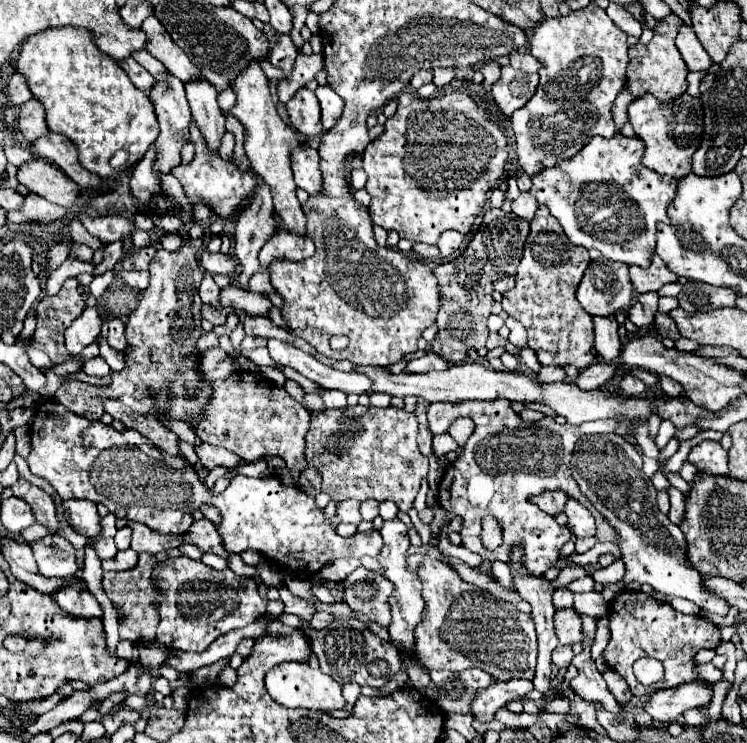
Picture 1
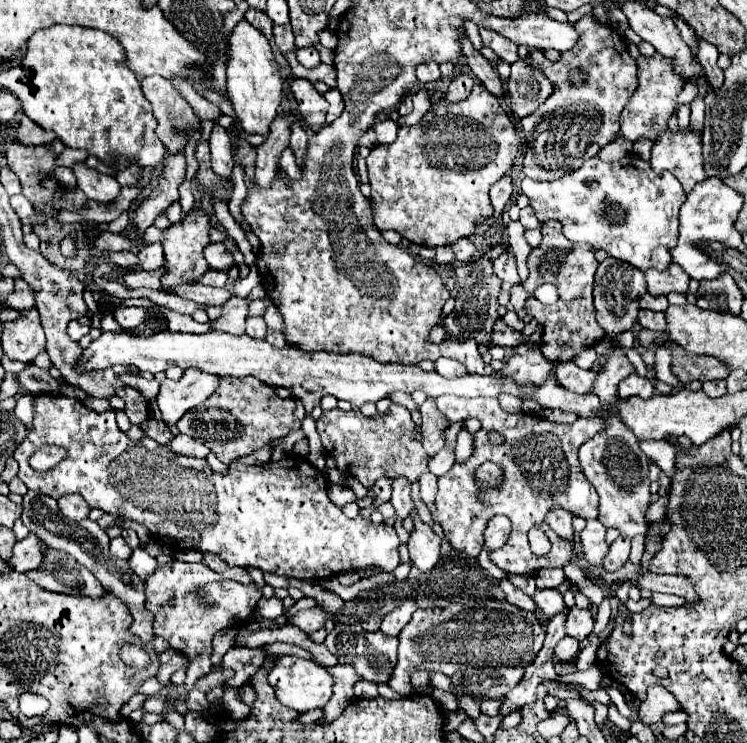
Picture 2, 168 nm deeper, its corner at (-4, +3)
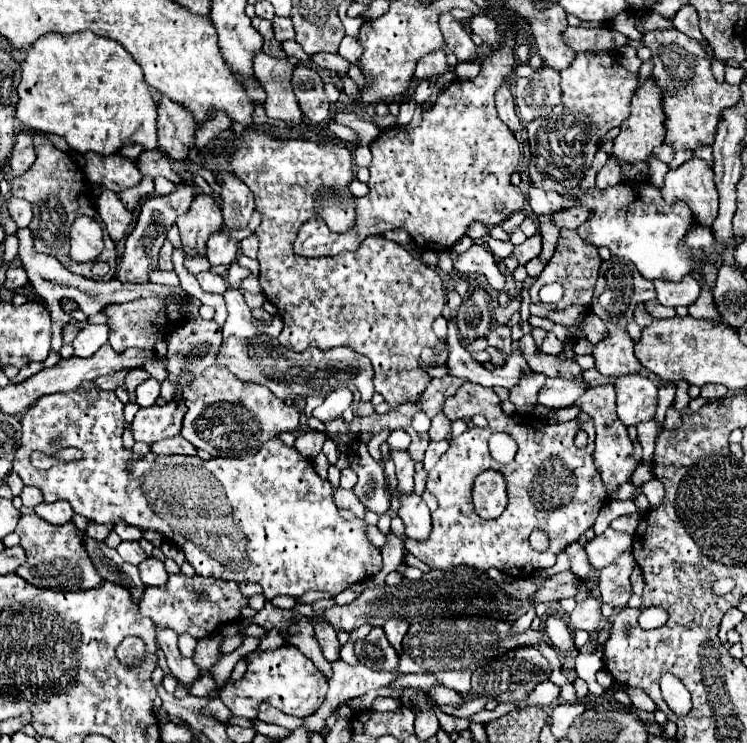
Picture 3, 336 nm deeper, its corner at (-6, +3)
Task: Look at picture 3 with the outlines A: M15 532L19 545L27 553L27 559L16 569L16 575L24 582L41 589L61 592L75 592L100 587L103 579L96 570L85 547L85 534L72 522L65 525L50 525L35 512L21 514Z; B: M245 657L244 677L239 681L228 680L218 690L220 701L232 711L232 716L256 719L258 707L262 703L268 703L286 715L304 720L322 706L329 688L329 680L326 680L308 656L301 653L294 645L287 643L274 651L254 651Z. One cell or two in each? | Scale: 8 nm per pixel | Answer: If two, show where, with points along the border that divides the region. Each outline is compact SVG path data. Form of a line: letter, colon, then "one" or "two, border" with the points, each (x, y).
A: one
B: one

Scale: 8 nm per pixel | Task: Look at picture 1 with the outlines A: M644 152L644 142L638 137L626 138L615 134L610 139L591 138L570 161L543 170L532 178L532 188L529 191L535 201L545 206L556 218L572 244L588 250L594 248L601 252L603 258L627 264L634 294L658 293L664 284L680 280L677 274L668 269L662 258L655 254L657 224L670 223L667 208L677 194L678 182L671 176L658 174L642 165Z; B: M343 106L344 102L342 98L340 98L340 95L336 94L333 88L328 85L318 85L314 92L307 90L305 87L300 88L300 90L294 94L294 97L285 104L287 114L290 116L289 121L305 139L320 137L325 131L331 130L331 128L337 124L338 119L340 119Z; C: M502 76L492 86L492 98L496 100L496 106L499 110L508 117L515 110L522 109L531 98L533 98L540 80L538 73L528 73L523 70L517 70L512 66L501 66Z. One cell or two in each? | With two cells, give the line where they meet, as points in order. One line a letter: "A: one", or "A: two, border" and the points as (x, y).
A: two, border (655, 254), (648, 266), (628, 266)
B: two, border (314, 92), (319, 103), (320, 120), (324, 131)
C: one

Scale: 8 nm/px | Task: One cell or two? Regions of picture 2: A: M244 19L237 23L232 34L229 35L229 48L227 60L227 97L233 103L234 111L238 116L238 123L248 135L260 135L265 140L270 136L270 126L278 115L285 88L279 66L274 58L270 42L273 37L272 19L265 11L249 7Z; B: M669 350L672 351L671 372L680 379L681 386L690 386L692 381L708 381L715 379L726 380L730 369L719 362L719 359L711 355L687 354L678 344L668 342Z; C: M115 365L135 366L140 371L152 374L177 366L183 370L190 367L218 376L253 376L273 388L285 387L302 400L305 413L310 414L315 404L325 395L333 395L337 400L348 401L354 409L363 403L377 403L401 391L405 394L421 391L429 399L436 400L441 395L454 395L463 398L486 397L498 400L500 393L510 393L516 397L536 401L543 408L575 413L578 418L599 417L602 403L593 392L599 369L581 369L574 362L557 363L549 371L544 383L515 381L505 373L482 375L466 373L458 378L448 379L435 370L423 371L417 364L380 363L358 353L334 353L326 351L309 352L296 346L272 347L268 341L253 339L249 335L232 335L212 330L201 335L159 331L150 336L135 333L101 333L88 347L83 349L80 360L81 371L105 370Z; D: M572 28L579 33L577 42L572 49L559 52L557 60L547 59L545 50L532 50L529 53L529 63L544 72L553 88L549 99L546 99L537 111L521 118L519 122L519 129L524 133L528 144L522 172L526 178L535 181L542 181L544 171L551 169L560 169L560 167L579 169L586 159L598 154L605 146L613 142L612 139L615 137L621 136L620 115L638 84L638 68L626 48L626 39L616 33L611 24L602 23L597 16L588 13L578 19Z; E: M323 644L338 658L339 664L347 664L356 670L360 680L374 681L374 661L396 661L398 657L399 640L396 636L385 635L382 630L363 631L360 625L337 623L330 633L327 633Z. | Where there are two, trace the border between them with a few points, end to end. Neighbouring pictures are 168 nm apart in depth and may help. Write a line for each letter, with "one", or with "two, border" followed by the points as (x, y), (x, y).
A: two, border (244, 19), (255, 26), (269, 40)
B: one
C: two, border (554, 367), (554, 376), (560, 385), (579, 393), (591, 391)
D: one
E: one

